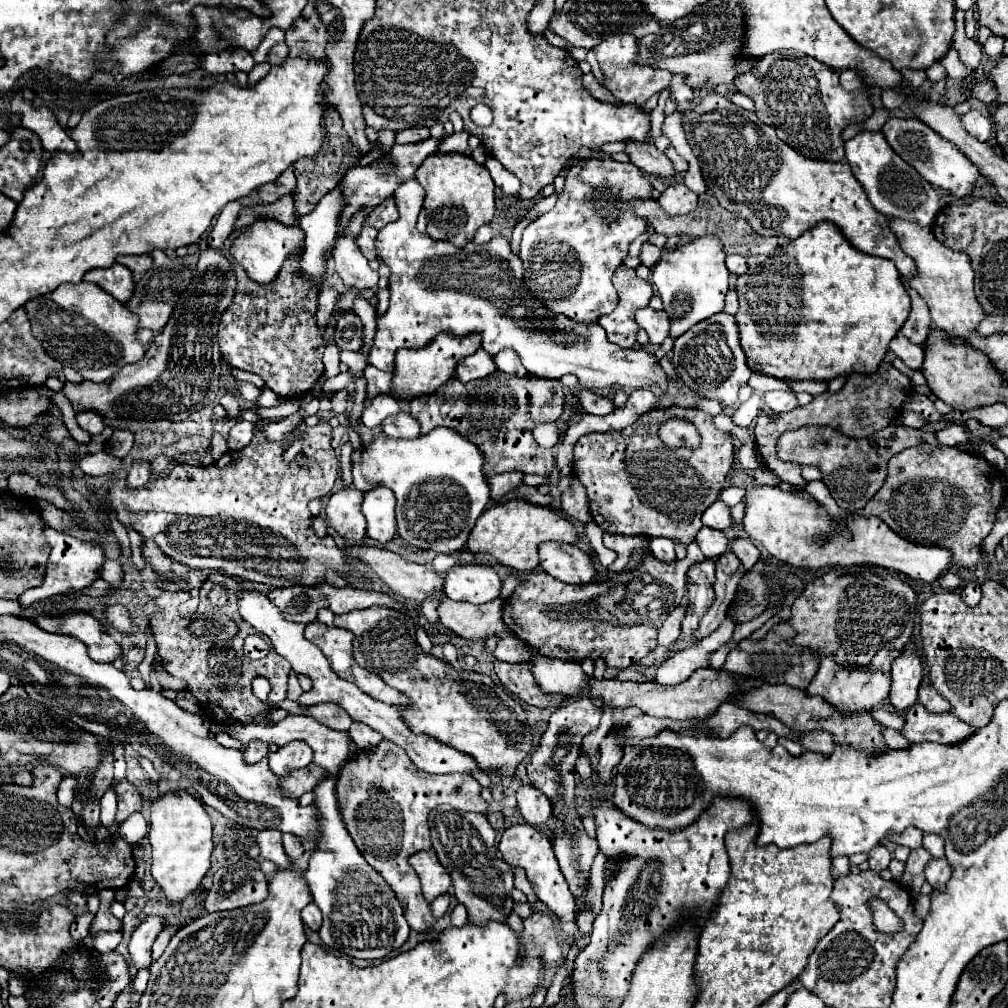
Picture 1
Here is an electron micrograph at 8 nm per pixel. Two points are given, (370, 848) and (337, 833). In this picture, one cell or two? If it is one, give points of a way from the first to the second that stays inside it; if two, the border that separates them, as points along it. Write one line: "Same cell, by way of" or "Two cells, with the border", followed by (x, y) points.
Two cells, with the border (336, 779), (338, 805), (341, 809), (343, 822), (351, 838), (355, 841), (363, 858), (381, 874), (397, 896)

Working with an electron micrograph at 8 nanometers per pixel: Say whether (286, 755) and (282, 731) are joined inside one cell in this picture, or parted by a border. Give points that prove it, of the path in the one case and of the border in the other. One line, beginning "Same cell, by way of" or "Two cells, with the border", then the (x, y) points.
Two cells, with the border (280, 747), (295, 740), (302, 740), (314, 752), (313, 761)

